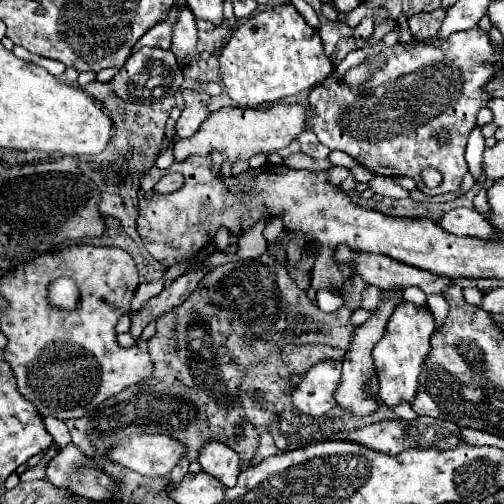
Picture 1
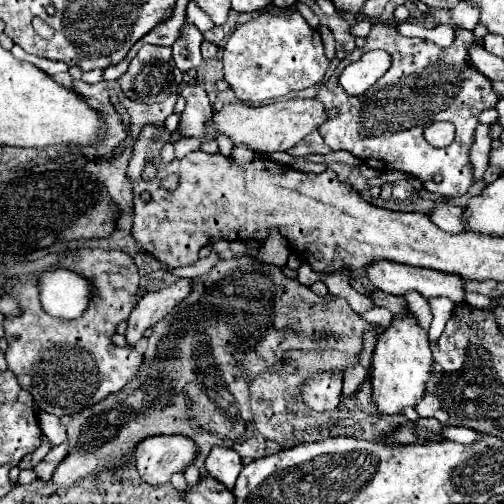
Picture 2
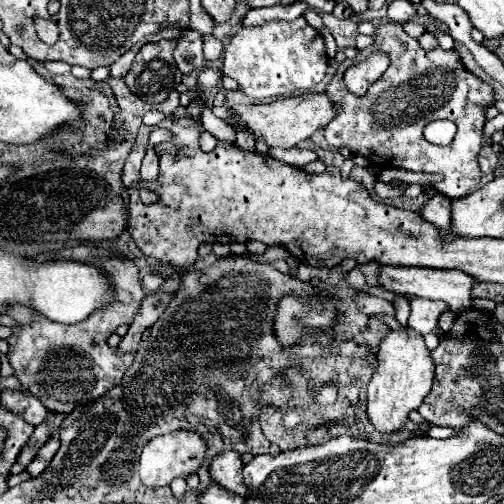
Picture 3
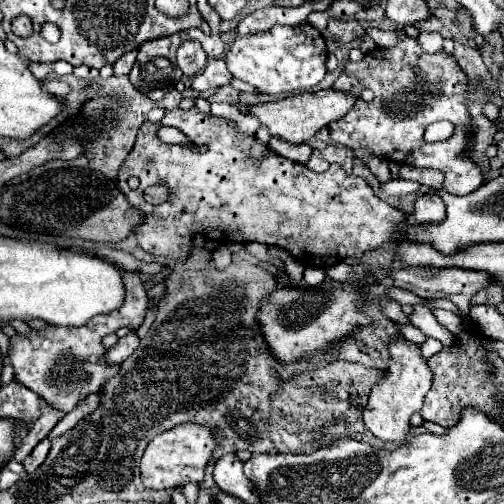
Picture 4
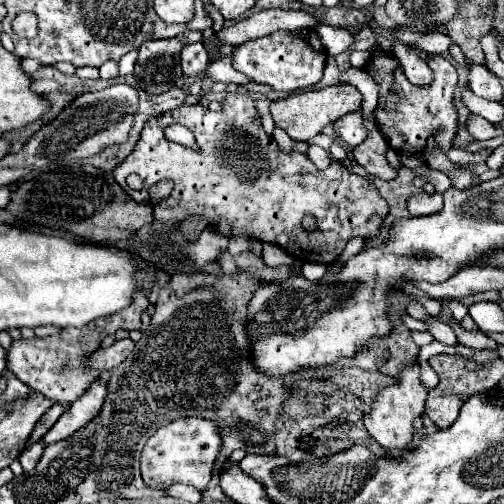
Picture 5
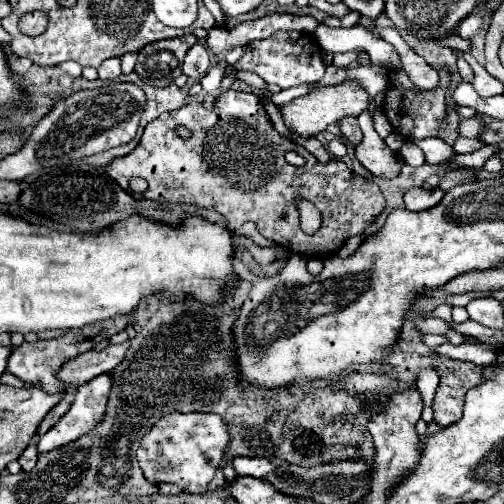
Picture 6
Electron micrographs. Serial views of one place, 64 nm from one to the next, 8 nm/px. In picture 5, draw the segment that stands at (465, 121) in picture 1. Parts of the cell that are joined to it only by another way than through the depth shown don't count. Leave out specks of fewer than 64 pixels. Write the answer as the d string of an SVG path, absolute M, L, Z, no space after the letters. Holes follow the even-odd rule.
M386 54L386 64L376 66L374 62L376 58L372 56L370 62L366 64L366 70L372 72L374 80L380 86L380 102L378 108L374 112L374 122L380 128L380 132L384 134L386 142L390 142L390 146L396 152L404 152L404 154L412 154L422 158L428 166L446 172L452 180L454 188L468 188L480 182L480 178L468 170L456 168L448 158L446 152L452 148L452 138L456 134L456 108L452 106L452 92L456 88L458 82L458 74L456 68L446 60L446 58L426 58L426 62L430 64L432 72L434 72L434 82L430 86L414 86L406 80L402 66L398 64L398 58L392 54ZM352 112L334 122L334 132L350 148L358 146L366 138L366 128L362 126L362 112ZM434 136L438 142L438 150L428 152L426 150L426 138Z

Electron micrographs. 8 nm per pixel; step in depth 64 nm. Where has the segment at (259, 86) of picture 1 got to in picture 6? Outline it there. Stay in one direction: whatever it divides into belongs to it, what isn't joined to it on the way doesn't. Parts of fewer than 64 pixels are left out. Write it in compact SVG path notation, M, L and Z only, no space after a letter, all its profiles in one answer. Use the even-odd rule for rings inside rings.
M276 32L266 40L256 40L246 46L244 56L234 64L236 70L250 70L264 78L268 84L276 84L282 90L318 82L324 76L324 64L320 46L312 34L296 34L296 32Z

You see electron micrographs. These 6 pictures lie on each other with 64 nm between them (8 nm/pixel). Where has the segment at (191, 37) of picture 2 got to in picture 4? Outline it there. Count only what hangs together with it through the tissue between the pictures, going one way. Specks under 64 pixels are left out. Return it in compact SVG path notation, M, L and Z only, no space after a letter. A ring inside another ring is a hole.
M186 40L178 48L178 66L184 72L184 76L198 76L208 64L208 56L202 50L200 42Z

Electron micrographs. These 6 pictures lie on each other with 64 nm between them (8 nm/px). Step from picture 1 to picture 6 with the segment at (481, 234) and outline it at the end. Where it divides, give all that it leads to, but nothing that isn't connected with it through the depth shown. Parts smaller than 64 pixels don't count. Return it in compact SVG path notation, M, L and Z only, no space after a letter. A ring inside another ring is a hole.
M410 188L406 194L404 194L404 206L412 212L418 212L418 210L428 210L432 208L434 204L438 204L442 200L444 192L442 188L432 188L432 190L424 190L424 188Z

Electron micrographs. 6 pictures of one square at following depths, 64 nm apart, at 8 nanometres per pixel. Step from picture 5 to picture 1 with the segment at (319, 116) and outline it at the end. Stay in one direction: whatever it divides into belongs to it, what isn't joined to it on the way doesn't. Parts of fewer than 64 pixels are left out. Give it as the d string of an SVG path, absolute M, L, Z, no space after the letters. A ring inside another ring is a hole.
M274 104L268 108L240 108L240 106L224 106L218 112L214 112L200 130L190 138L178 138L174 142L174 158L176 162L182 162L194 154L208 156L212 150L226 152L230 160L234 158L250 158L258 152L272 154L280 148L286 148L298 134L306 130L308 116L312 114L310 106L298 106L298 104Z

